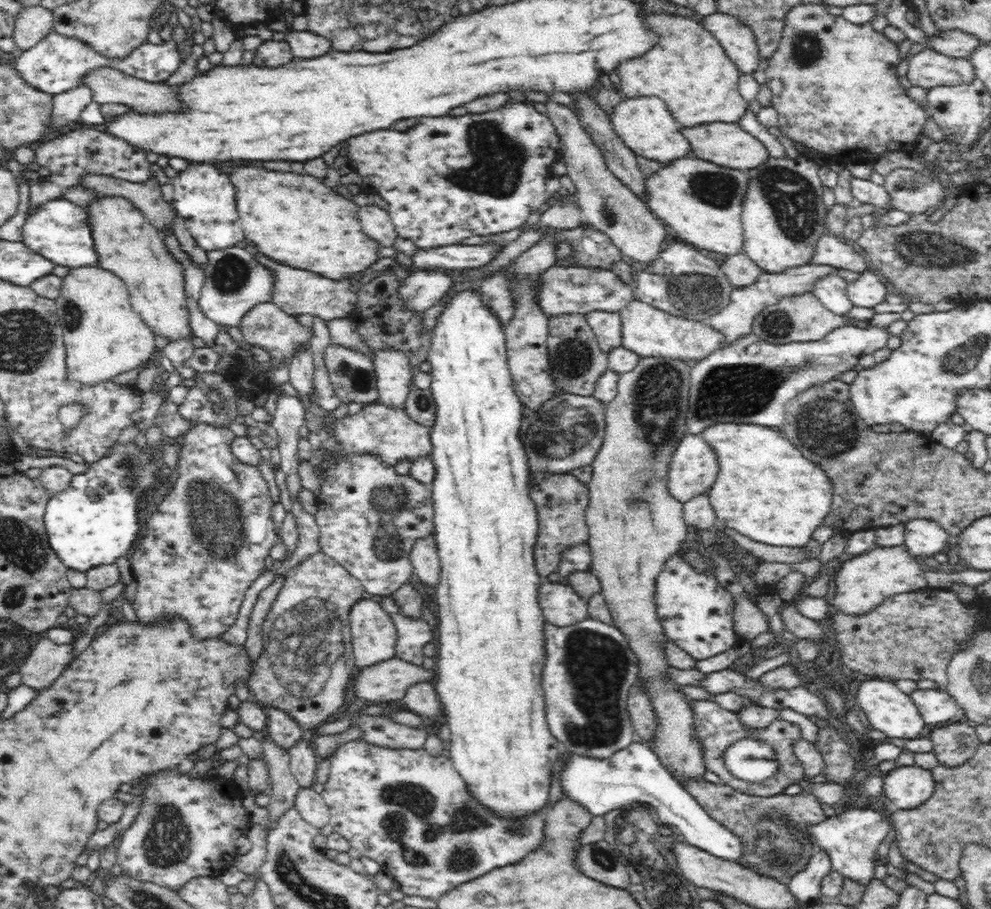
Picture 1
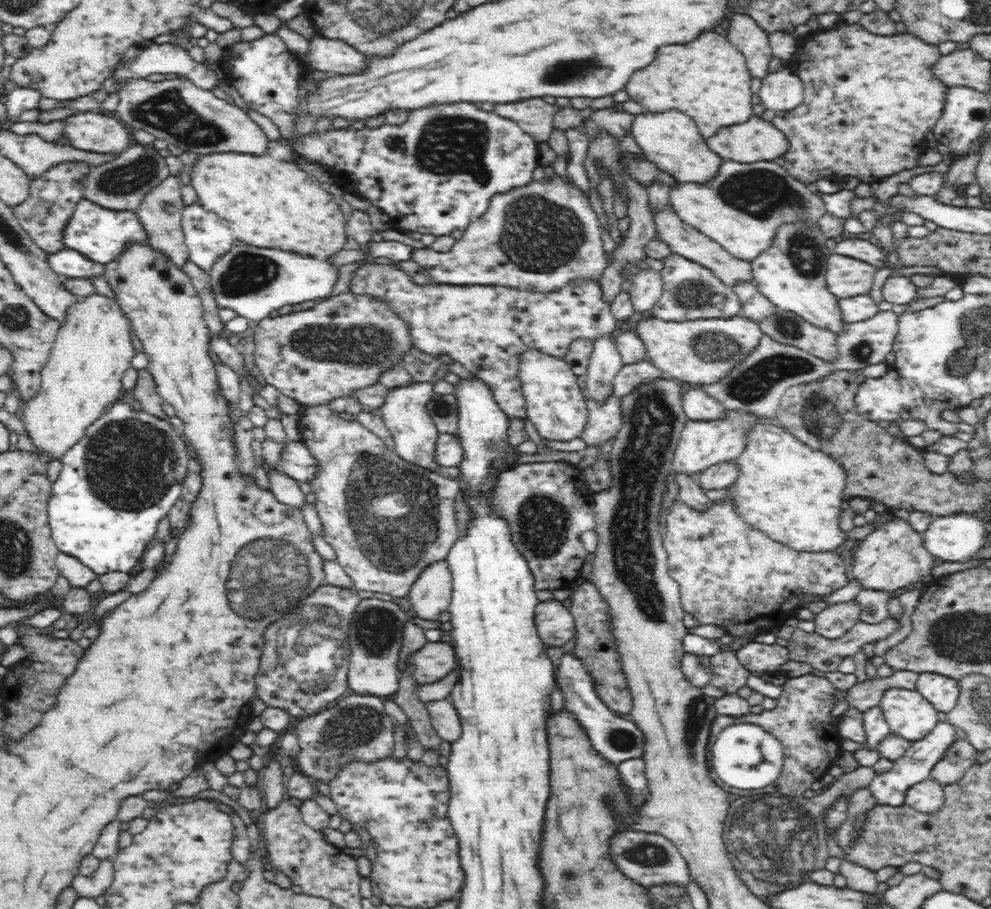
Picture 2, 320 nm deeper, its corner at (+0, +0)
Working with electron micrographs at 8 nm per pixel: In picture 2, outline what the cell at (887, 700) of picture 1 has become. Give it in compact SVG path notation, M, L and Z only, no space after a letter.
M890 687L878 705L891 733L910 742L925 738L942 717L917 689Z

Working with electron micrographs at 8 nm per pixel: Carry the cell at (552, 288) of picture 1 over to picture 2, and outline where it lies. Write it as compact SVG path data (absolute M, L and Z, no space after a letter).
M393 263L388 266L366 264L356 270L349 290L356 294L364 293L387 300L391 304L391 309L407 322L407 328L414 339L414 347L432 357L449 356L469 373L477 375L478 379L492 388L497 405L507 416L516 418L527 417L518 376L518 365L523 351L534 348L551 357L563 359L574 339L594 342L596 339L606 337L616 328L617 321L613 311L610 310L610 304L602 299L602 287L596 279L574 280L574 283L567 283L560 290L549 292L525 291L505 286L418 285L399 264Z

